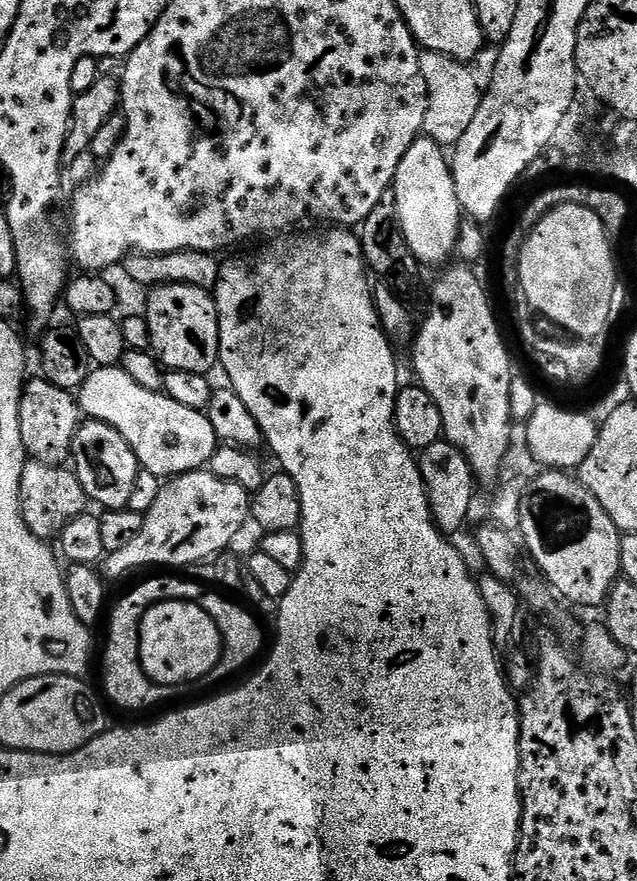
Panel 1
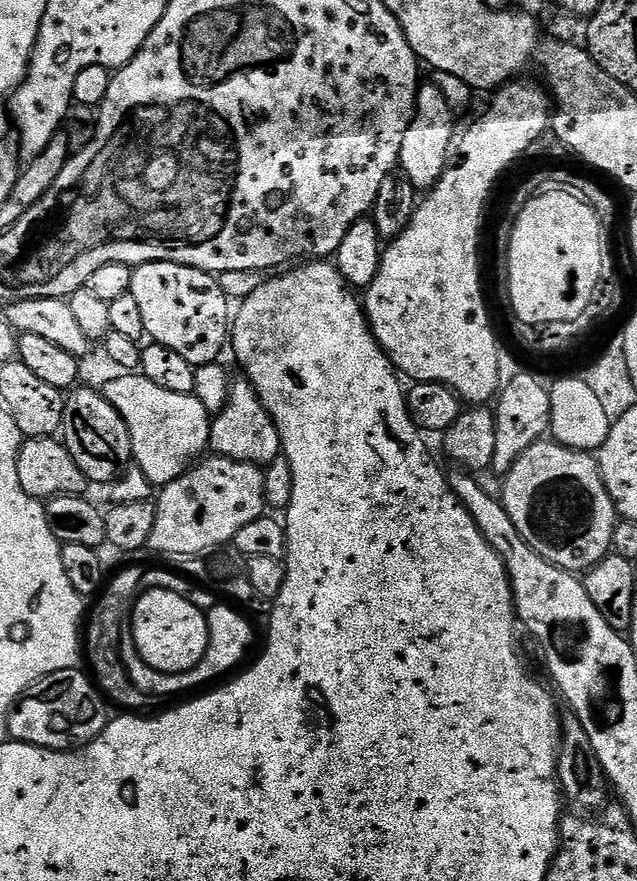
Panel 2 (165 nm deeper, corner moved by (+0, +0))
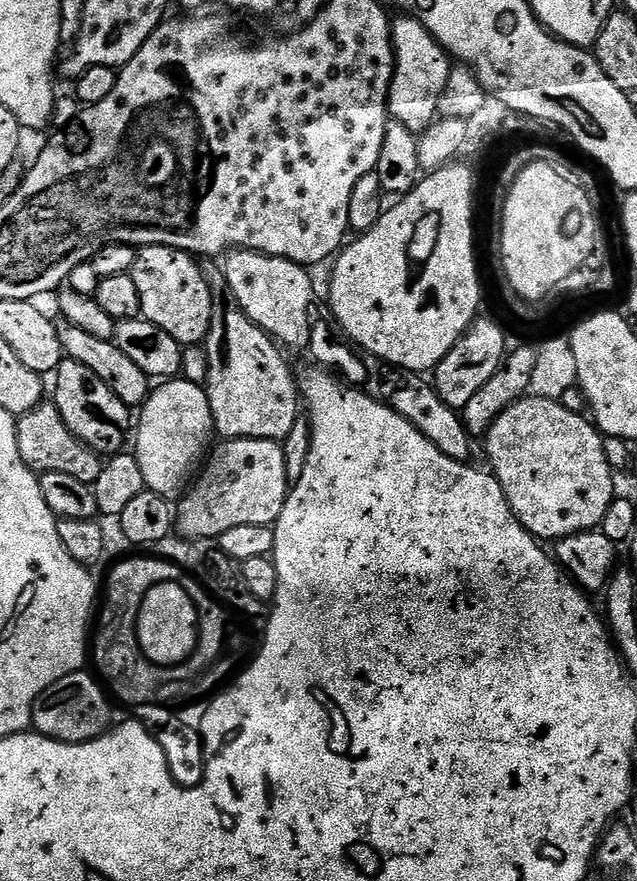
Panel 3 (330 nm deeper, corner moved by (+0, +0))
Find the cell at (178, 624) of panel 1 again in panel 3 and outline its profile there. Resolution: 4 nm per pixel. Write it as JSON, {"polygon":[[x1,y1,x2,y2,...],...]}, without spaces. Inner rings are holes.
{"polygon":[[176,583,156,584,144,595,136,619,136,637,141,653,151,664,182,664,196,649,198,629,202,620,198,615,198,604,195,604,192,598,192,592,182,590,182,586]]}

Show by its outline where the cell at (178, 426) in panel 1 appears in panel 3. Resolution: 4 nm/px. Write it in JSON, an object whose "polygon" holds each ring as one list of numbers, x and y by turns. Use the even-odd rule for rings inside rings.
{"polygon":[[172,378,161,384,164,384,161,388,153,387,149,391,148,399,139,409,140,425,134,428,134,455,138,466,142,466,145,489,176,502,183,497,213,443,212,411,208,393,201,385,183,378]]}

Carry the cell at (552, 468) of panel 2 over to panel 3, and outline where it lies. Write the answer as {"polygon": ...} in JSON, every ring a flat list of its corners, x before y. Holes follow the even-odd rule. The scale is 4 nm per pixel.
{"polygon":[[529,394,525,396,524,399,517,400,515,404,511,404,511,406,492,423,490,430,483,437,482,443,484,443,485,450,488,451,488,460,492,463,492,465,490,465,490,471,502,486,506,502,512,507,513,516,516,516,520,525,526,529,531,536,535,536,537,540,541,542,547,542,547,540,549,540,549,542,555,542,563,538,563,536,599,529,602,518,606,518,606,510,610,510,610,502,617,495,618,489,616,489,615,482,612,481,614,469,608,465,604,441,605,437,602,435,600,429,596,427,595,423,593,423,587,415,568,409,566,405,562,404,559,400,547,400,535,394]]}

